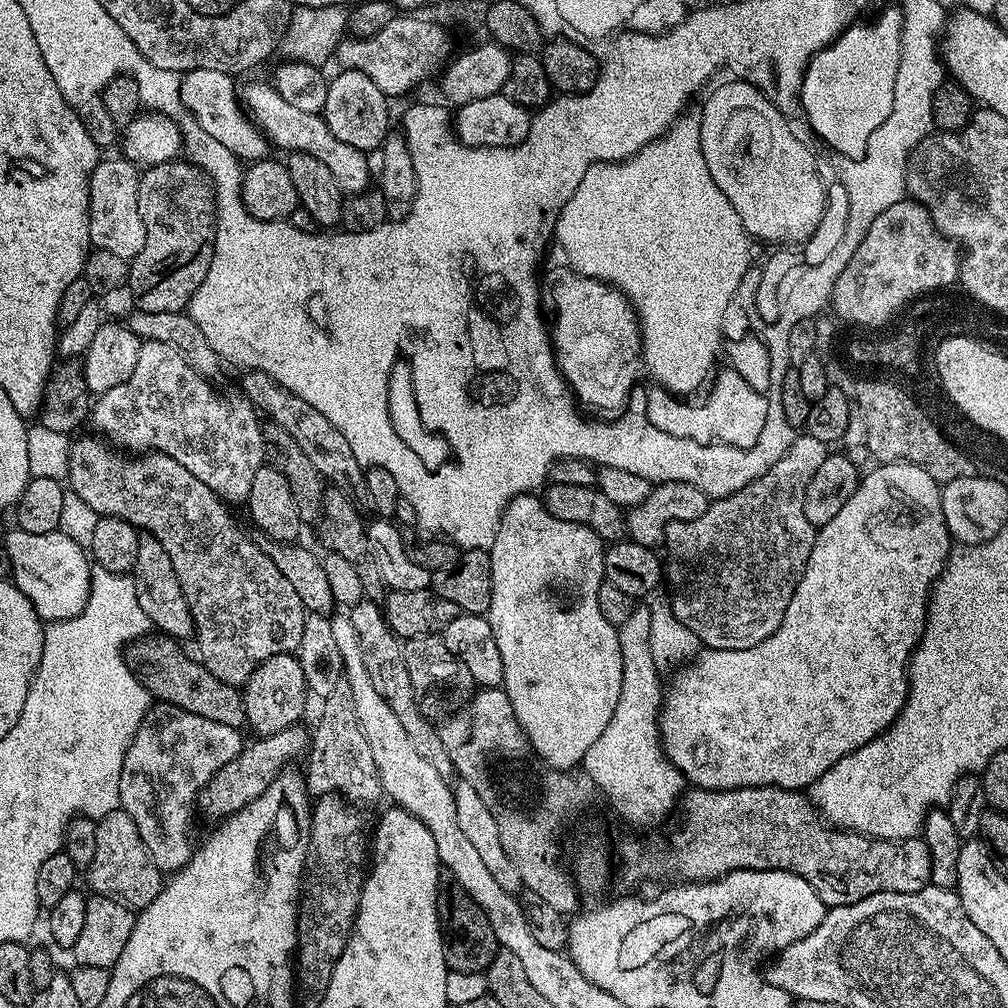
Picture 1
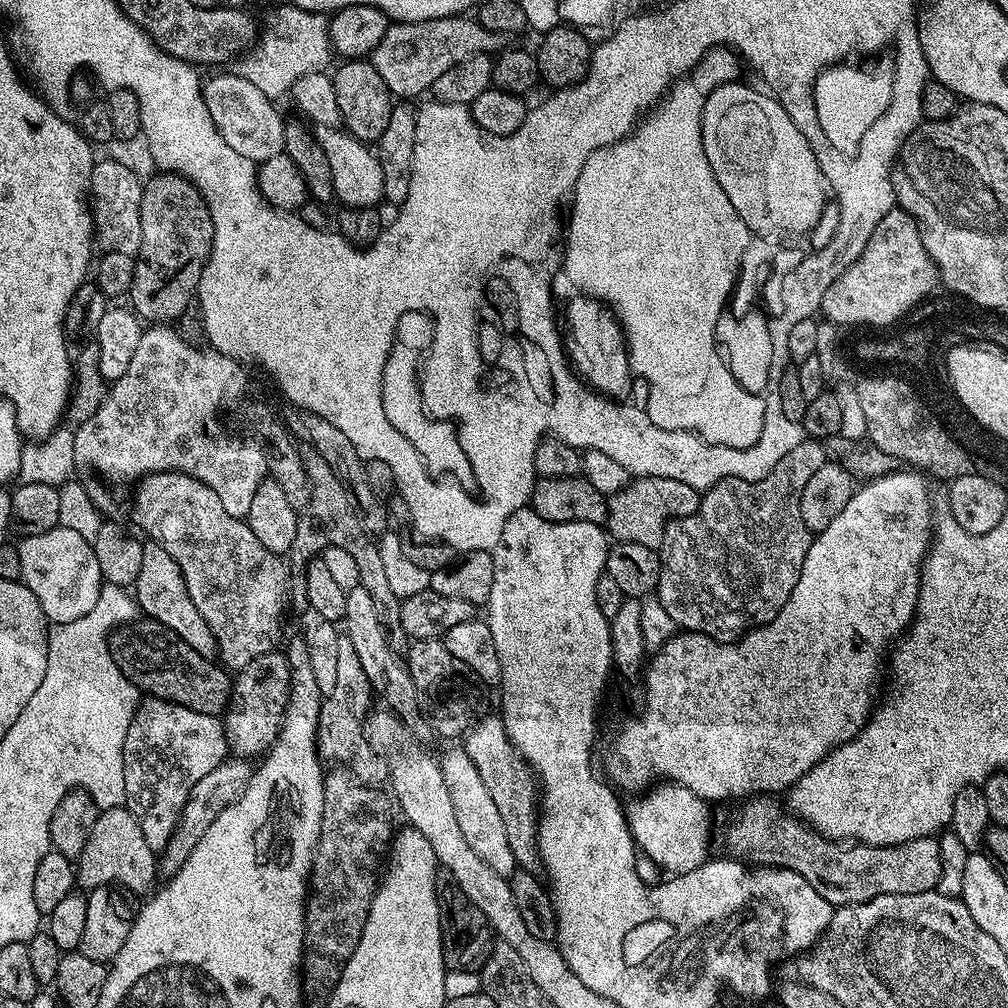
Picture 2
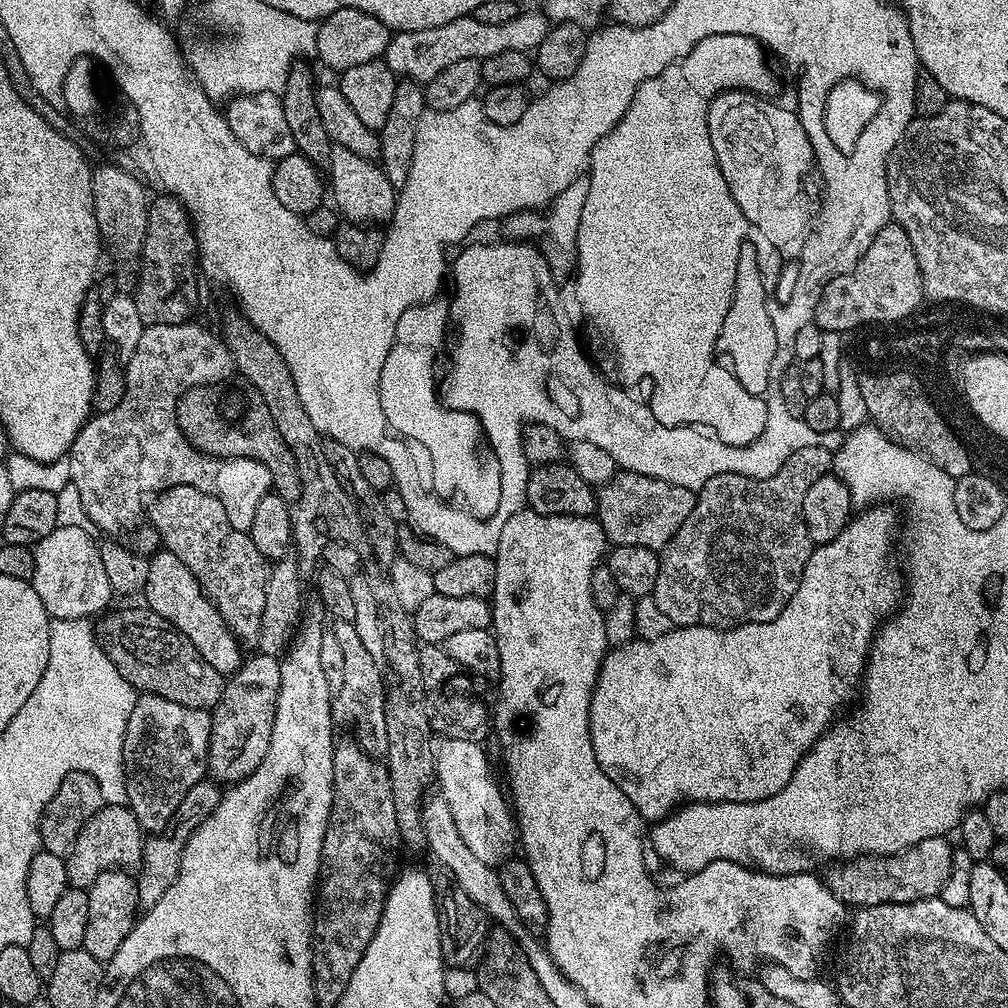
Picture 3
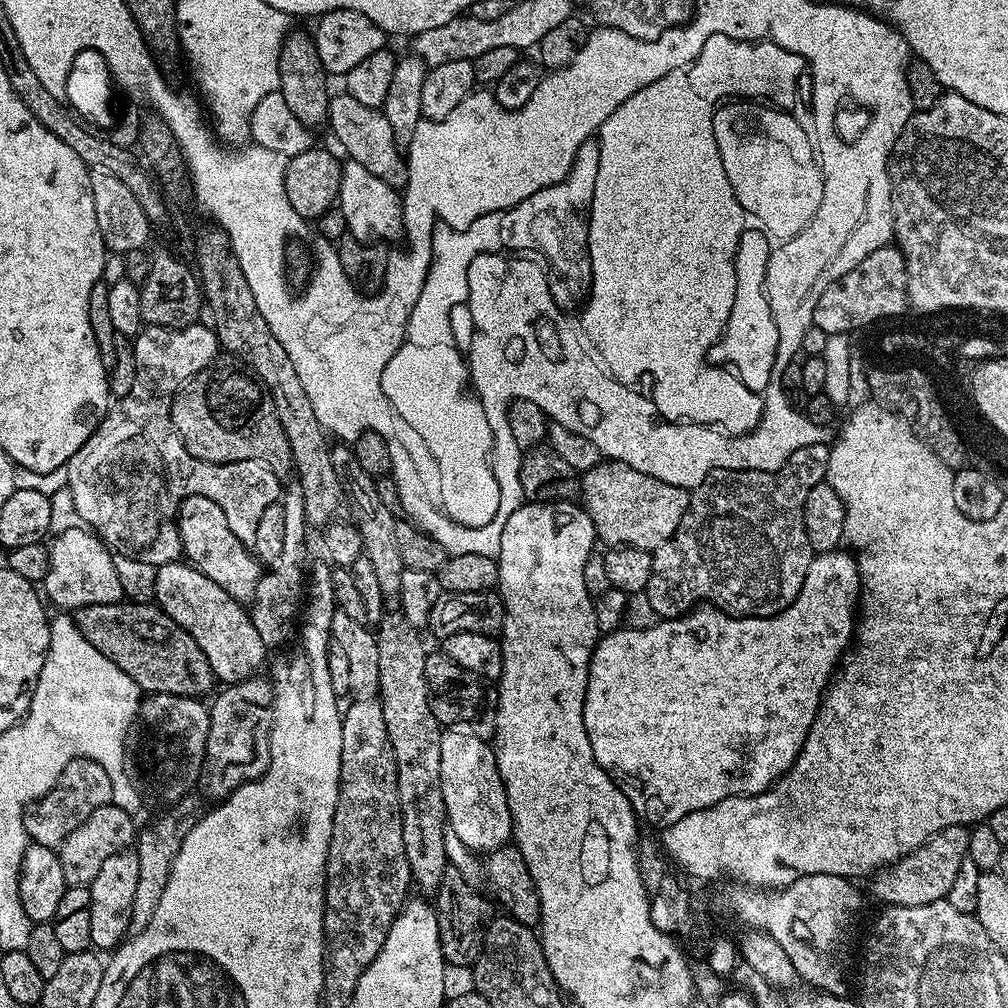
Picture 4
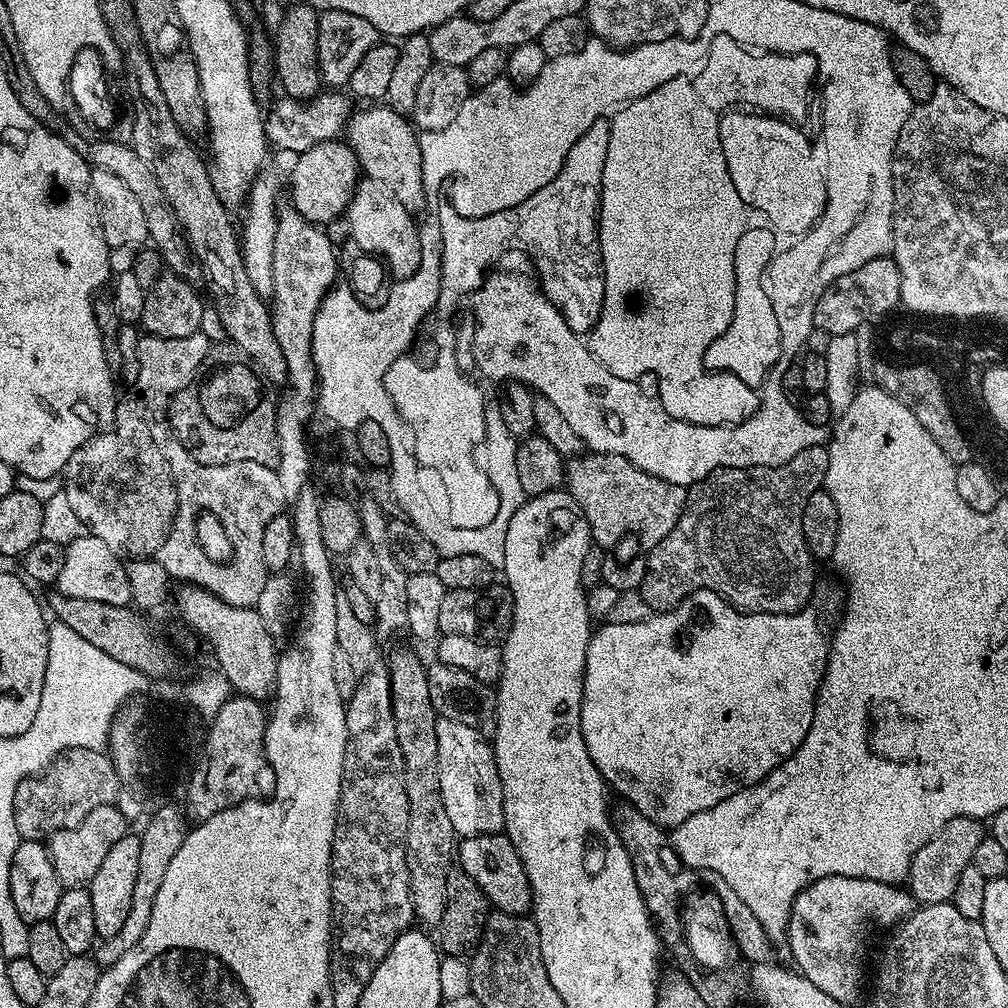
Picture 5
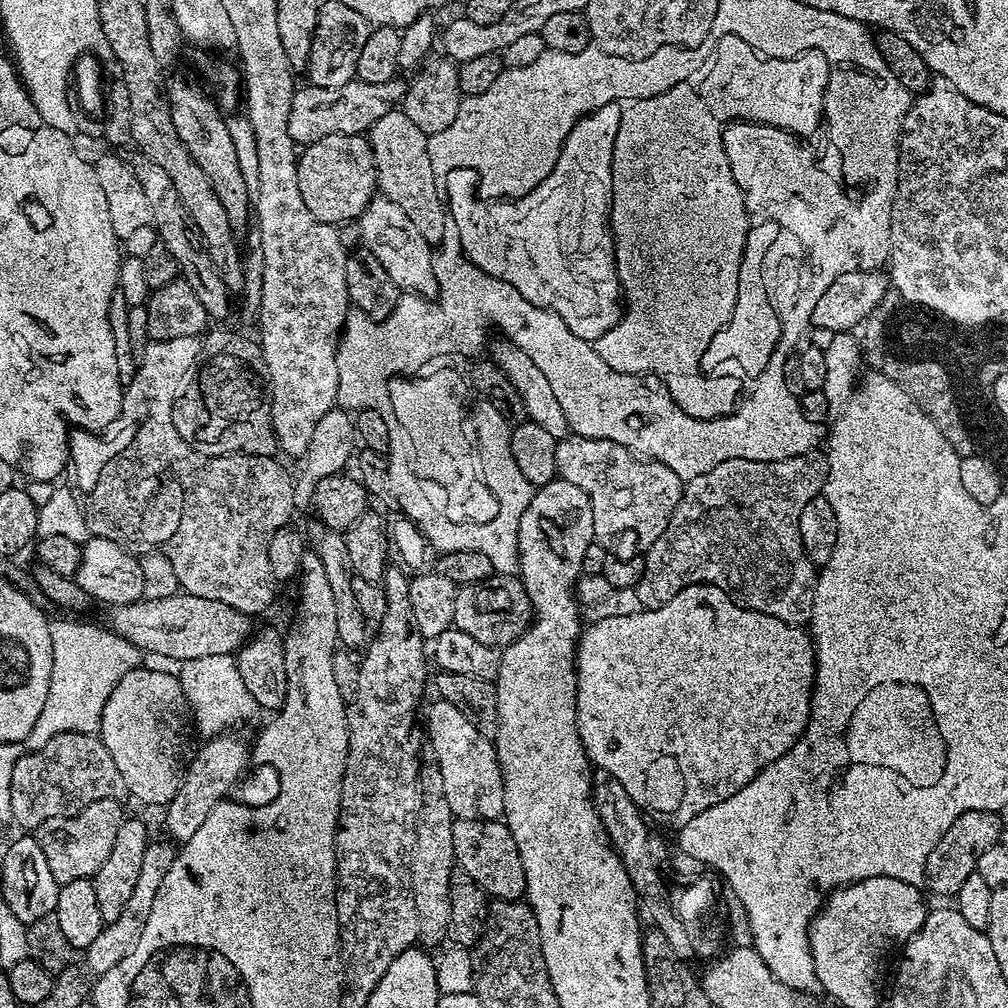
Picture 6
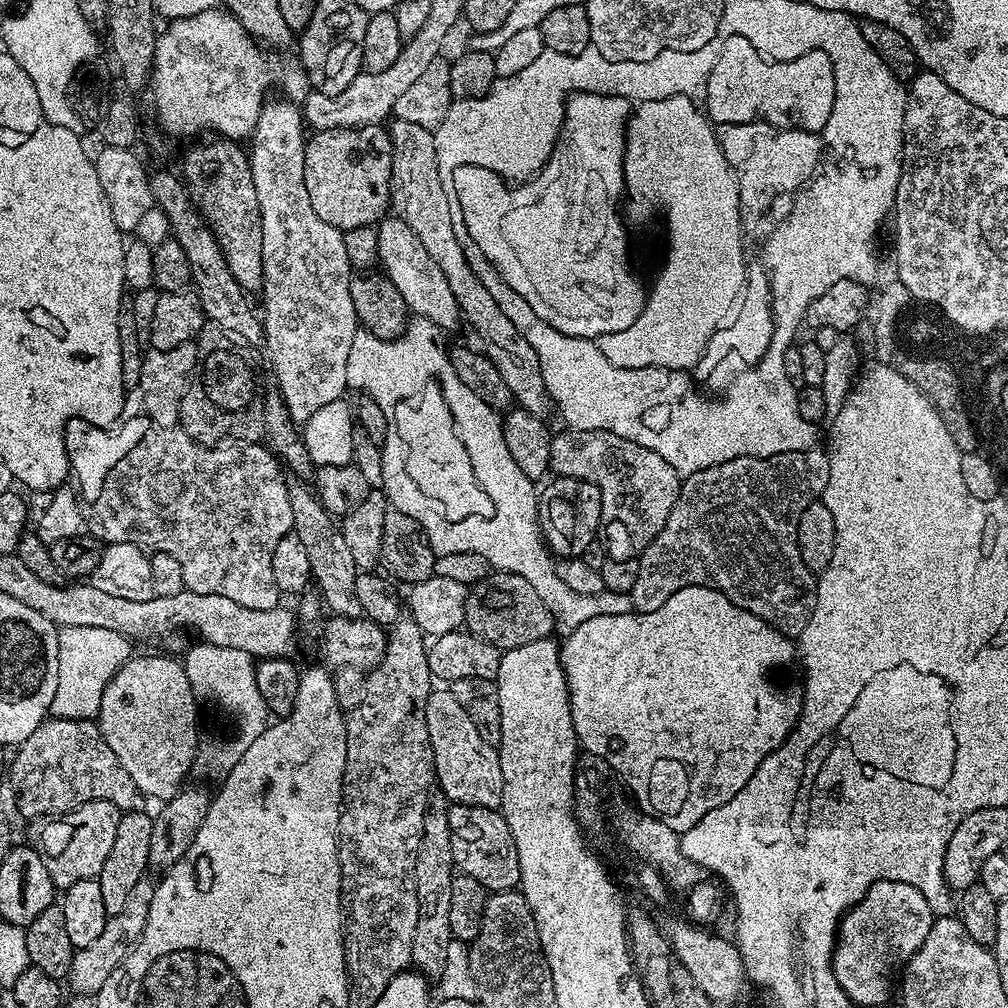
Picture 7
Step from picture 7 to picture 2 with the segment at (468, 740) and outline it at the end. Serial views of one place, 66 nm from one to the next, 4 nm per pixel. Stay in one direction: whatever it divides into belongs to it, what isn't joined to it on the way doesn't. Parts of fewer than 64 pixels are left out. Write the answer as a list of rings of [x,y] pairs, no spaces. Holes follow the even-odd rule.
[[[463,747],[452,748],[438,760],[442,770],[442,778],[446,778],[446,790],[450,790],[450,802],[454,802],[454,815],[458,817],[458,826],[466,837],[466,842],[490,870],[503,876],[511,877],[518,865],[510,850],[510,842],[506,838],[506,826],[502,826],[502,818],[498,815],[498,806],[494,806],[494,798],[490,798],[490,790],[486,790],[486,782],[482,782],[482,774],[470,762]]]

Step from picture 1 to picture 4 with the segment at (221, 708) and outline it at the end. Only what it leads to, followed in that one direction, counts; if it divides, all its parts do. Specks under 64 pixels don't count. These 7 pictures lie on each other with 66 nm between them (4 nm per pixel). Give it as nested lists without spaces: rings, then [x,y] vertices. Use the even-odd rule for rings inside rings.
[[[121,602],[119,604],[91,604],[75,609],[74,623],[76,629],[98,650],[98,654],[106,654],[118,670],[130,674],[134,682],[145,693],[161,692],[162,694],[174,694],[175,696],[195,696],[197,698],[207,697],[207,692],[213,691],[214,677],[210,670],[210,662],[206,662],[206,654],[198,650],[198,642],[174,622],[162,609],[157,608],[155,603],[134,604],[131,602]]]

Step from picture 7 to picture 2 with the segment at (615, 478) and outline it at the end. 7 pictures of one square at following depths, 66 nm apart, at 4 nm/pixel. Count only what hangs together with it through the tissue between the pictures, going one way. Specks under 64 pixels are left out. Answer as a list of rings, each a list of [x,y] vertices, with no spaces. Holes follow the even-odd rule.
[[[642,476],[633,479],[620,492],[610,496],[606,528],[617,541],[638,542],[638,546],[659,549],[666,526],[672,520],[694,514],[701,493],[674,478]]]

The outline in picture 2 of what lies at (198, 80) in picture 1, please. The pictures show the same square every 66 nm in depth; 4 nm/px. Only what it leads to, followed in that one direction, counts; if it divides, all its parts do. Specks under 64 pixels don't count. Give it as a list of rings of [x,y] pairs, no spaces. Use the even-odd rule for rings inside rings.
[[[239,74],[212,76],[209,80],[207,77],[202,91],[218,134],[222,134],[228,145],[242,154],[242,158],[250,158],[253,164],[259,166],[266,162],[266,158],[274,158],[274,154],[283,152],[286,122],[272,105],[273,97],[269,93],[258,90],[254,82]]]

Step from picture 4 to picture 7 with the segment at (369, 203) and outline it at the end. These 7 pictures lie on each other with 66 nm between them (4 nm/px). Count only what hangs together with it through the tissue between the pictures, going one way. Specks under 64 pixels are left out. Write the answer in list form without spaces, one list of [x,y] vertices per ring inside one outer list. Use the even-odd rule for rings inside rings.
[[[385,218],[379,221],[375,231],[379,267],[384,267],[383,275],[394,282],[394,286],[398,286],[398,294],[402,294],[409,313],[413,317],[427,320],[429,324],[435,324],[441,330],[461,323],[462,313],[446,274],[442,274],[434,258],[430,258],[426,246],[422,246],[422,242],[409,230],[406,222],[399,218]]]

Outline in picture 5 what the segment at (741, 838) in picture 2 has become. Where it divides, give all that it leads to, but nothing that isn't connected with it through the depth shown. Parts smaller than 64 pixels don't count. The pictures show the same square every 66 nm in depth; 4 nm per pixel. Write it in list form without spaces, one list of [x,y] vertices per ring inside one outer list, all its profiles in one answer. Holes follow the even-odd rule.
[[[955,816],[922,846],[912,859],[908,871],[906,887],[912,894],[913,901],[925,904],[947,904],[954,894],[954,886],[958,886],[958,878],[962,870],[972,863],[974,850],[978,850],[978,842],[982,842],[986,835],[986,828],[979,824],[976,816]]]

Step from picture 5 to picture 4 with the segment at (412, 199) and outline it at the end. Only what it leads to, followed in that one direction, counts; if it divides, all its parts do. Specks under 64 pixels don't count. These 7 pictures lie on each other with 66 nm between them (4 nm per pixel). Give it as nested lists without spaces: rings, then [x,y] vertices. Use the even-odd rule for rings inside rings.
[[[341,94],[333,95],[328,101],[327,127],[332,127],[338,143],[344,147],[344,156],[349,160],[358,162],[370,170],[370,174],[378,174],[386,183],[400,186],[406,180],[406,164],[402,159],[402,152],[398,147],[398,141],[390,122],[384,117],[383,111],[370,106],[362,106],[358,98]]]

